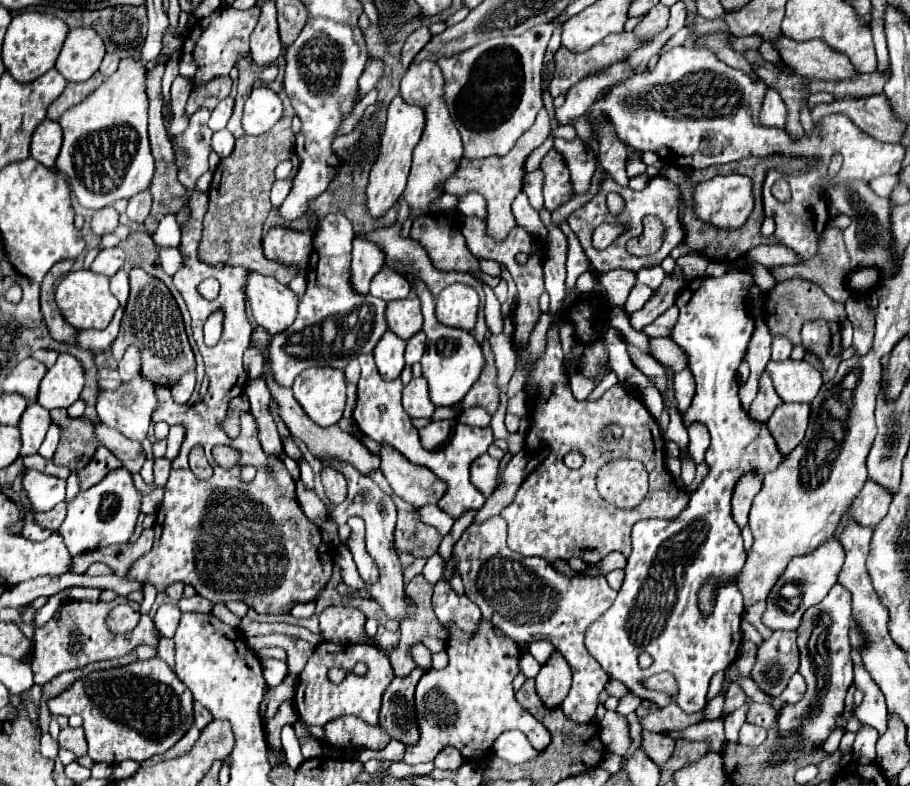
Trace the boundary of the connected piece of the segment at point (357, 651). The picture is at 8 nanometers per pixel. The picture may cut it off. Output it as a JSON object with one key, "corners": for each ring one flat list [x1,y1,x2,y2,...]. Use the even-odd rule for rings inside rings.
{"corners":[[320,643,312,657,308,659,304,671,298,675,298,687,294,695,294,703,298,709,298,715,304,723,308,725,318,725,324,727,332,719,344,717,344,715,354,715,364,719,370,725,378,725,378,713,380,713,380,699,384,693,384,687,388,687,392,679,392,665,384,651,380,651,374,645,364,645,364,643],[356,663,366,663,368,671,366,675,356,675,352,667],[332,667,338,667,346,673,346,677,340,683,332,683,328,679,328,671]]}

